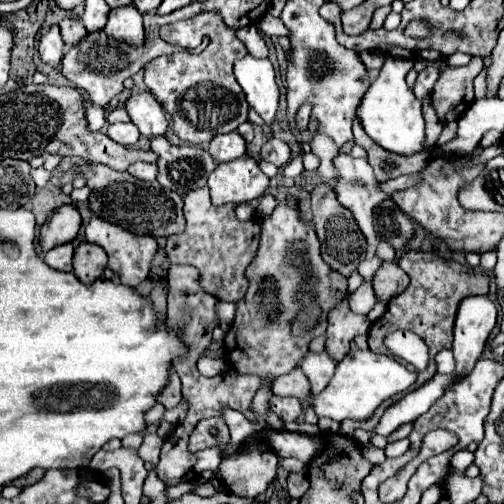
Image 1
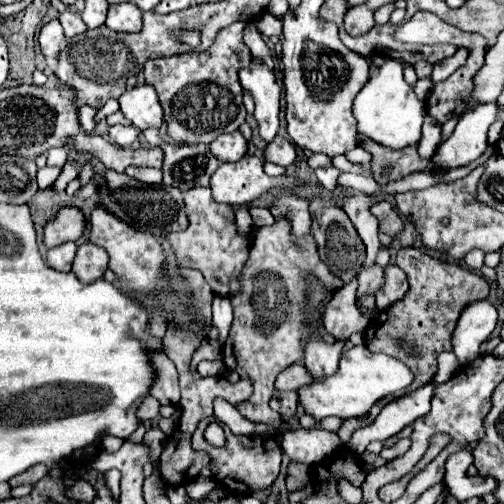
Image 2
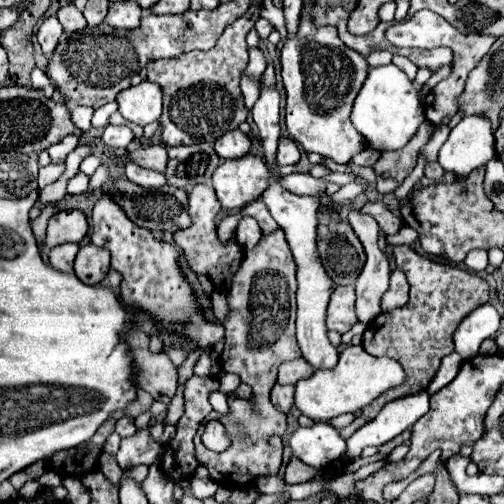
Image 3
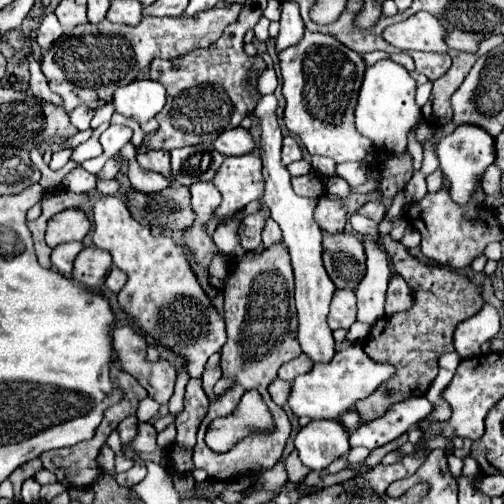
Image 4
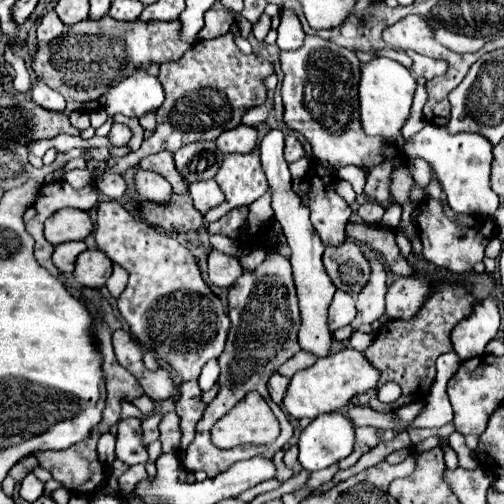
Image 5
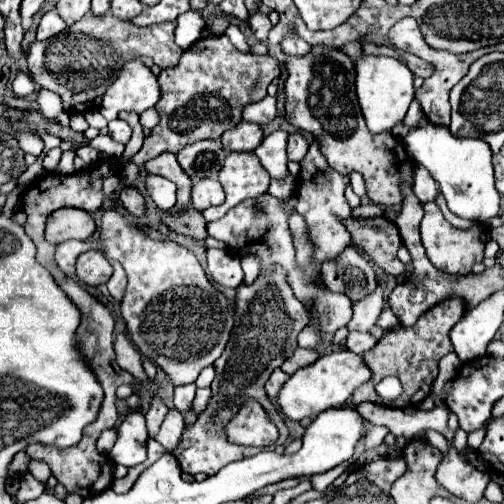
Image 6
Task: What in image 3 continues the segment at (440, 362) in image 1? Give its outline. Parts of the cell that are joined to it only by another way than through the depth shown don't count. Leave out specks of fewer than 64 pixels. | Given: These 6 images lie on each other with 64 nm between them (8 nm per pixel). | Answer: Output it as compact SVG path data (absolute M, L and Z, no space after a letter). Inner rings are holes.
M452 352L452 354L444 356L444 358L442 358L442 364L440 364L438 374L434 376L434 380L432 380L432 382L430 382L430 386L428 386L428 394L432 396L434 392L438 392L438 390L440 390L440 388L444 388L446 384L450 384L450 382L454 380L456 372L460 370L460 364L462 364L462 358L460 358L456 352Z

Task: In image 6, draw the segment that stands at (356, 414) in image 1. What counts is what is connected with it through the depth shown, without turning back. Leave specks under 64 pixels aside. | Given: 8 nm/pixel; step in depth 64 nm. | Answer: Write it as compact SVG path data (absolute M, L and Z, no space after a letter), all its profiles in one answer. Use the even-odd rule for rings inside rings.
M350 350L332 352L326 356L320 356L314 364L308 364L300 370L296 370L280 388L276 404L280 406L280 412L288 420L302 420L302 418L316 418L320 412L328 408L342 406L358 388L370 378L370 370L366 368L362 356L352 354Z

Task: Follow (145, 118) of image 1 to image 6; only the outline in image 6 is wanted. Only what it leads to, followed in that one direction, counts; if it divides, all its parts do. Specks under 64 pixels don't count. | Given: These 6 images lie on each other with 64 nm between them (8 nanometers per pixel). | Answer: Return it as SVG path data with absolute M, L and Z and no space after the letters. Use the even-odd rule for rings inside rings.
M136 58L120 68L118 78L104 94L100 114L106 120L114 120L122 110L140 114L152 108L158 102L158 98L158 78L140 58Z

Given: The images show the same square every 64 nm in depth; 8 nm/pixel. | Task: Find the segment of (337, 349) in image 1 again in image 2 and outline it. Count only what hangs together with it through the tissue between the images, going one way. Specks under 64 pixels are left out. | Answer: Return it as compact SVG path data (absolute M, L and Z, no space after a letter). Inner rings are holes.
M346 284L340 290L334 292L332 300L326 304L324 310L324 330L332 336L348 338L354 332L364 332L368 326L368 318L362 316L356 308L356 286L358 284Z

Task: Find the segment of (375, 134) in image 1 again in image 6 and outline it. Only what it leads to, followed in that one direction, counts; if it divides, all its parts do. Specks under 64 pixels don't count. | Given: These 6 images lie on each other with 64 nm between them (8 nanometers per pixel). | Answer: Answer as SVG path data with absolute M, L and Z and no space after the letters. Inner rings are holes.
M360 54L354 60L354 70L356 70L358 102L370 132L392 130L406 116L406 110L414 100L412 72L406 68L406 64L402 64L396 58L372 56L372 54Z

